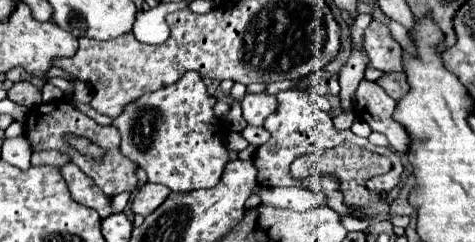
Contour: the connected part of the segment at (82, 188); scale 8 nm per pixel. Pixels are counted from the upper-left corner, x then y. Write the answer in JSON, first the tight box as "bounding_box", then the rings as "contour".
{"bounding_box":[60,164,112,218],"contour":[[[66,164],[64,168],[60,168],[70,194],[76,202],[94,208],[102,218],[112,216],[112,198],[108,198],[96,184],[94,180],[90,180],[76,164]]]}

